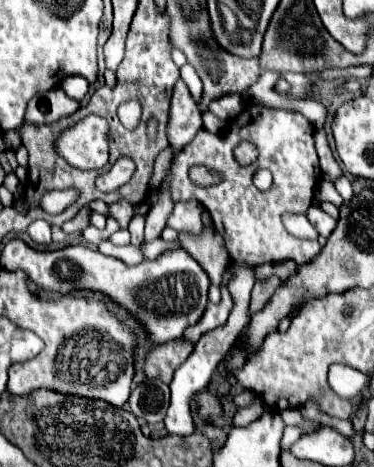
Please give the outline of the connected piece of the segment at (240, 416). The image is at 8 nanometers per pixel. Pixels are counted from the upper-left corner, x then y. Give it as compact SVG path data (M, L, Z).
M257 397L255 403L251 407L241 407L237 409L235 417L233 417L233 425L235 427L247 427L251 421L255 421L259 415L265 413L265 403L261 403L261 399Z

